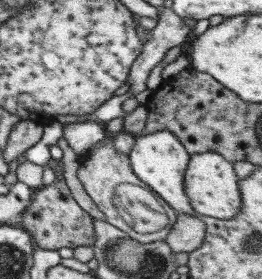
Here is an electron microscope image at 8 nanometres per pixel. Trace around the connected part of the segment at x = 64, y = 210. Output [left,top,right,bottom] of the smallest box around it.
[18,180,94,251]

